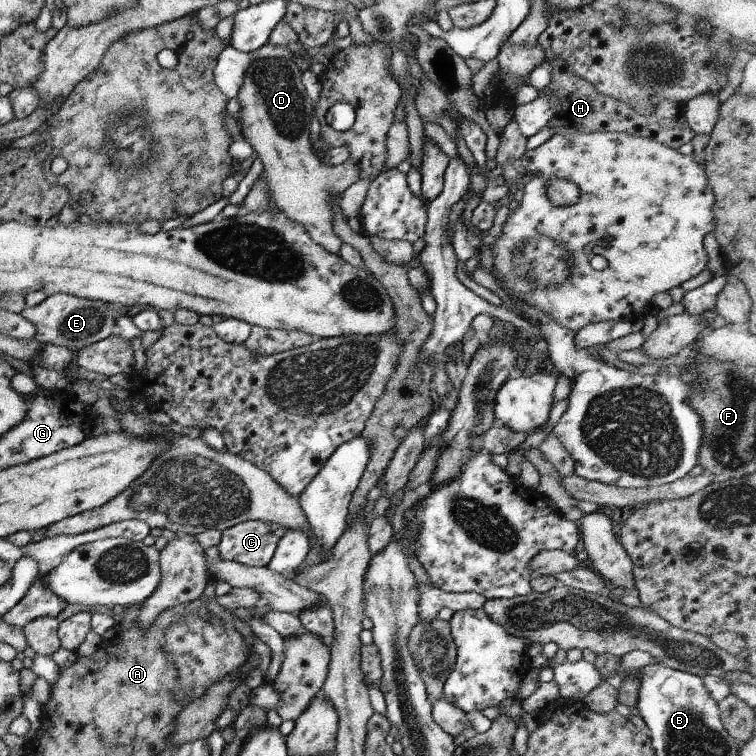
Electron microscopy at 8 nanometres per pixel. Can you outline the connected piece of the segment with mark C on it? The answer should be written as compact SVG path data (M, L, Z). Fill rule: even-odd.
M237 523L221 531L217 544L218 558L249 567L265 567L283 534L285 529L273 523Z

